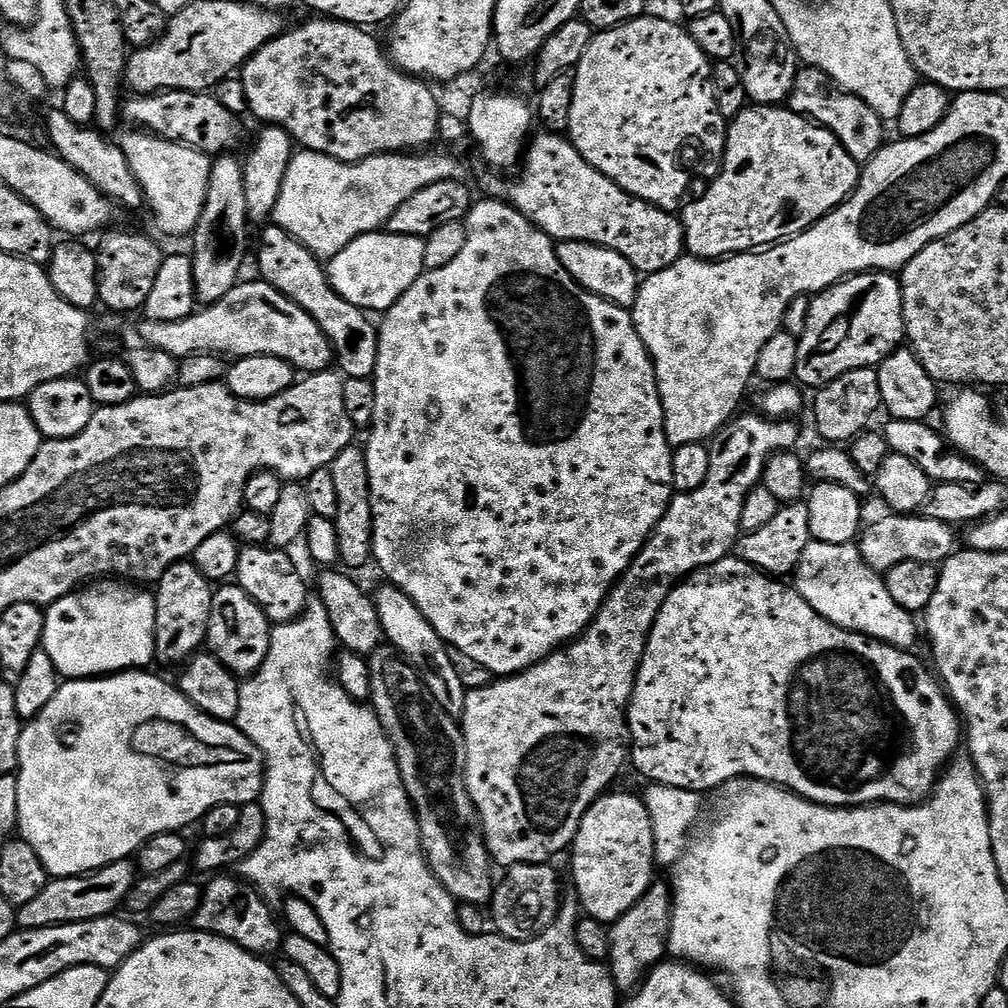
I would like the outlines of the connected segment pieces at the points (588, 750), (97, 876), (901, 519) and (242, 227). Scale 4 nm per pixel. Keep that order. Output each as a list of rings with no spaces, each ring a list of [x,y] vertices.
[[[743,414],[737,415],[735,419],[731,422],[724,425],[722,431],[719,433],[718,440],[721,440],[724,445],[721,446],[720,449],[715,449],[712,452],[712,465],[710,466],[710,474],[708,475],[708,480],[705,482],[698,490],[694,490],[693,492],[686,492],[683,494],[676,494],[672,497],[672,503],[668,506],[668,513],[665,514],[661,518],[660,521],[656,523],[656,529],[652,531],[651,536],[649,536],[647,542],[644,543],[644,549],[632,560],[632,564],[629,568],[626,569],[623,576],[620,577],[619,580],[616,581],[615,584],[612,585],[612,590],[609,592],[607,598],[604,600],[604,604],[600,608],[599,614],[597,614],[594,619],[592,619],[592,623],[588,625],[587,628],[584,629],[583,633],[576,637],[575,640],[571,641],[567,646],[555,651],[552,655],[547,656],[545,660],[539,660],[538,663],[534,665],[533,668],[527,668],[525,672],[519,673],[514,676],[509,676],[507,678],[496,678],[493,679],[490,683],[487,684],[484,688],[474,688],[471,689],[464,697],[464,714],[462,717],[462,723],[464,723],[464,744],[462,740],[462,784],[468,787],[468,796],[472,799],[472,804],[474,807],[480,811],[480,820],[484,823],[484,832],[488,835],[488,848],[492,851],[492,856],[494,859],[497,860],[498,863],[501,864],[501,869],[507,870],[512,868],[515,864],[548,864],[552,862],[552,859],[555,858],[559,852],[567,853],[569,849],[572,847],[572,842],[575,840],[576,835],[578,834],[578,826],[582,822],[582,818],[586,814],[586,810],[591,806],[594,801],[602,795],[605,795],[613,787],[612,784],[616,780],[616,775],[619,774],[620,771],[623,770],[624,764],[626,768],[626,761],[629,759],[630,756],[630,737],[628,734],[628,704],[632,701],[632,691],[634,690],[634,686],[636,685],[636,675],[638,674],[638,670],[640,669],[640,663],[642,662],[642,658],[644,657],[644,648],[648,644],[648,635],[650,634],[650,630],[654,626],[654,622],[658,618],[658,614],[662,610],[662,606],[666,602],[666,598],[668,595],[672,593],[673,588],[676,587],[677,584],[680,583],[681,580],[689,577],[692,575],[693,572],[697,572],[699,568],[705,568],[706,566],[710,566],[714,562],[718,562],[719,560],[724,559],[725,556],[729,555],[737,547],[738,541],[742,535],[740,530],[740,519],[742,518],[742,506],[746,502],[746,494],[750,494],[750,490],[754,487],[757,487],[761,483],[762,477],[764,475],[764,464],[768,460],[768,457],[772,455],[773,452],[783,452],[785,450],[792,450],[797,447],[796,439],[799,438],[800,432],[798,429],[792,425],[793,421],[791,419],[773,419],[773,418],[765,418],[763,415],[758,414],[758,416],[743,416]]]
[[[131,859],[119,860],[84,876],[57,876],[49,879],[38,898],[19,905],[16,923],[21,929],[53,928],[59,924],[77,924],[111,916],[125,903],[137,879],[138,868]]]
[[[887,514],[863,529],[858,540],[865,562],[881,574],[886,574],[902,562],[926,562],[941,565],[957,547],[953,525],[934,522],[923,514]]]
[[[221,154],[212,160],[210,186],[206,190],[206,202],[202,206],[202,214],[198,218],[196,229],[190,234],[190,241],[192,240],[192,249],[190,249],[192,273],[195,276],[196,295],[201,305],[207,306],[226,298],[226,294],[230,294],[230,290],[234,290],[234,286],[241,283],[242,262],[250,255],[248,227],[250,227],[250,221],[246,206],[244,165],[241,157],[236,157],[236,154]]]

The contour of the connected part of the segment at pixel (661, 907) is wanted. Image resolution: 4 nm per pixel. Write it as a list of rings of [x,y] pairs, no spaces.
[[[660,882],[653,883],[644,895],[622,918],[610,928],[610,954],[607,963],[610,965],[612,981],[617,989],[632,990],[643,981],[649,971],[665,959],[668,952],[668,931],[672,928],[673,893]]]

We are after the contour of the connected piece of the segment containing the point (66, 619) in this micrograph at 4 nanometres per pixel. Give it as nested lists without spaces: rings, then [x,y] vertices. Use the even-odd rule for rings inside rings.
[[[101,578],[79,590],[71,592],[69,596],[55,600],[54,603],[47,605],[44,614],[44,642],[42,650],[50,654],[50,662],[54,662],[56,671],[61,677],[68,680],[87,680],[89,678],[103,678],[109,674],[127,672],[129,670],[144,670],[149,667],[148,663],[153,663],[156,655],[156,598],[151,591],[145,590],[140,586],[133,586],[128,582],[121,582],[116,578]]]

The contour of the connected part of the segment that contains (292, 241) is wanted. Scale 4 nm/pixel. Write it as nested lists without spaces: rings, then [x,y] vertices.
[[[283,226],[266,229],[260,236],[260,244],[260,252],[255,253],[260,264],[260,279],[274,286],[316,319],[326,338],[332,341],[335,363],[346,378],[370,378],[378,366],[380,333],[377,325],[368,321],[371,320],[369,313],[338,295],[328,280],[325,265]]]

